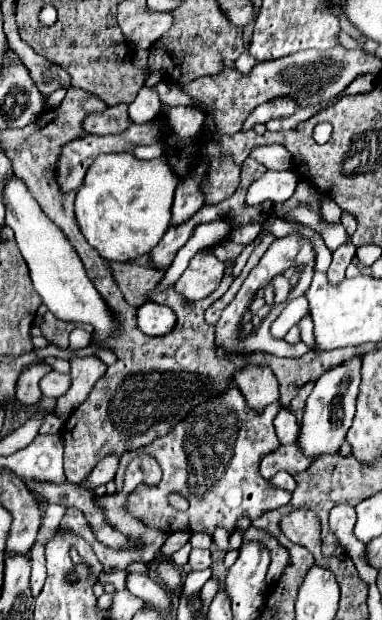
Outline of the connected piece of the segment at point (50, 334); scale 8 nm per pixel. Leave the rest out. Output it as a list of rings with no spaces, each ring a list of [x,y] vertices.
[[[46,312],[44,314],[44,322],[42,322],[42,336],[50,342],[50,344],[54,344],[54,346],[58,346],[58,348],[68,348],[68,334],[76,328],[76,326],[80,326],[80,324],[72,324],[72,322],[62,322],[62,320],[58,320],[58,318],[54,318],[54,314],[52,312]]]

